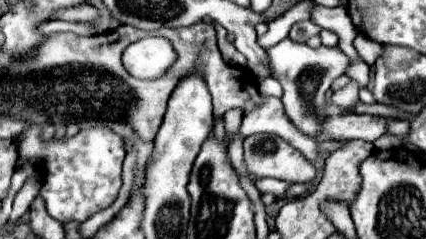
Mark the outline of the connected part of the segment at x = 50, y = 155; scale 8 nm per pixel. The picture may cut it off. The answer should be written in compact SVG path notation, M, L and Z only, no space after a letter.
M29 127L19 139L21 157L43 157L43 187L41 197L47 203L47 211L61 223L87 221L97 211L107 209L121 189L121 167L125 159L125 147L119 135L107 127L95 127L79 131L75 137L41 139L41 127Z

